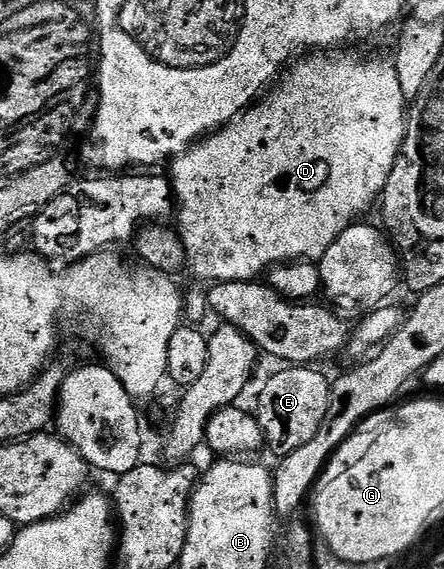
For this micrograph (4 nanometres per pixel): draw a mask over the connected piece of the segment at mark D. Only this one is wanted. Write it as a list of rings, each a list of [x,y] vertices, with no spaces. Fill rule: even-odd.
[[[314,53],[314,54],[311,54],[311,55],[310,55],[310,56],[309,56],[309,57],[306,57],[306,58],[310,58],[310,57],[311,57],[311,59],[306,59],[306,58],[303,58],[303,59],[302,59],[302,60],[301,60],[301,61],[298,61],[298,62],[302,62],[302,61],[303,61],[303,63],[298,63],[298,62],[295,62],[295,63],[294,63],[294,64],[293,64],[293,66],[291,66],[291,67],[290,67],[290,68],[289,68],[289,70],[287,70],[287,71],[286,71],[286,72],[285,72],[285,74],[283,74],[283,75],[282,75],[282,76],[281,76],[281,79],[280,79],[280,82],[279,82],[279,83],[278,83],[278,84],[277,84],[277,86],[275,86],[275,87],[274,87],[274,88],[273,88],[273,90],[271,90],[271,91],[270,91],[270,92],[269,92],[269,94],[267,94],[267,95],[266,95],[266,96],[265,96],[265,97],[263,97],[263,98],[261,98],[261,99],[259,99],[259,100],[257,100],[257,102],[255,102],[255,103],[254,103],[254,104],[253,104],[253,105],[251,105],[251,106],[249,106],[249,107],[247,107],[247,108],[246,108],[246,110],[245,110],[245,111],[243,111],[243,112],[242,112],[242,114],[241,114],[241,115],[239,115],[239,116],[238,116],[238,118],[236,118],[236,119],[234,119],[234,120],[233,120],[233,121],[232,121],[232,122],[230,122],[230,123],[228,123],[228,124],[226,124],[226,126],[224,126],[224,127],[219,127],[219,128],[218,128],[218,130],[217,130],[217,131],[215,131],[215,132],[213,132],[213,133],[211,133],[211,134],[209,134],[209,135],[207,135],[207,136],[206,136],[206,138],[205,138],[205,139],[203,139],[203,140],[201,140],[201,141],[199,141],[199,142],[197,142],[197,143],[195,143],[195,144],[193,144],[193,145],[191,145],[191,146],[190,146],[190,148],[189,148],[189,149],[187,149],[187,150],[186,150],[186,152],[185,152],[185,153],[184,153],[184,154],[182,154],[182,155],[179,155],[179,156],[178,156],[178,158],[177,158],[177,159],[175,159],[175,160],[173,160],[173,162],[171,162],[171,163],[170,163],[170,164],[169,164],[169,167],[170,167],[170,171],[169,171],[169,170],[168,170],[168,178],[169,178],[169,181],[170,181],[170,185],[171,185],[171,187],[173,187],[173,188],[174,188],[174,198],[175,198],[175,200],[176,200],[176,211],[177,211],[177,215],[176,215],[176,219],[179,219],[179,221],[180,221],[180,222],[182,222],[182,227],[181,227],[181,226],[180,226],[180,234],[181,234],[181,237],[182,237],[182,243],[183,243],[183,245],[185,245],[185,247],[186,247],[186,254],[187,254],[187,256],[188,256],[188,259],[189,259],[189,262],[190,262],[190,263],[191,263],[191,264],[193,264],[193,263],[198,263],[198,275],[199,275],[199,277],[200,277],[200,278],[202,278],[202,279],[210,279],[210,278],[211,278],[211,279],[210,279],[210,280],[214,280],[214,281],[229,281],[229,280],[232,280],[232,279],[235,279],[235,280],[236,280],[236,281],[254,281],[254,280],[257,280],[257,279],[258,279],[258,278],[259,278],[259,277],[262,277],[262,276],[265,276],[265,275],[266,275],[266,274],[267,274],[267,272],[269,272],[269,271],[270,271],[270,269],[271,269],[271,268],[272,268],[272,267],[274,267],[274,266],[275,266],[275,265],[277,265],[277,264],[286,264],[286,263],[288,263],[288,262],[291,262],[291,261],[318,261],[318,260],[319,260],[319,259],[320,259],[320,258],[321,258],[321,257],[322,257],[322,255],[323,255],[323,254],[324,254],[324,253],[325,253],[325,251],[326,251],[326,250],[327,250],[327,249],[328,249],[328,247],[329,247],[329,246],[330,246],[330,245],[332,245],[332,243],[333,243],[333,242],[334,242],[334,241],[336,241],[336,239],[337,239],[337,238],[338,238],[338,237],[340,237],[340,235],[341,235],[341,234],[342,234],[342,233],[344,233],[344,231],[345,231],[345,230],[346,230],[346,229],[348,229],[348,227],[349,227],[349,226],[350,226],[350,225],[351,225],[351,224],[352,224],[352,223],[354,223],[354,222],[355,222],[355,220],[357,220],[357,219],[358,219],[358,218],[359,218],[359,217],[362,217],[362,216],[365,216],[365,215],[362,215],[362,214],[364,214],[364,213],[365,213],[365,211],[366,211],[366,210],[368,210],[368,209],[369,209],[369,207],[370,207],[370,206],[372,206],[372,205],[373,205],[373,203],[374,203],[374,206],[375,206],[375,203],[376,203],[376,200],[377,200],[377,199],[378,199],[378,198],[379,198],[379,196],[381,196],[381,193],[382,193],[382,190],[383,190],[383,189],[384,189],[384,185],[385,185],[385,184],[386,184],[386,182],[387,182],[387,181],[388,181],[388,177],[389,177],[389,176],[390,176],[390,174],[391,174],[391,173],[392,173],[392,169],[393,169],[393,168],[394,168],[394,159],[393,159],[393,158],[390,158],[390,157],[394,157],[394,156],[397,156],[397,154],[398,154],[398,152],[399,152],[399,151],[401,151],[401,149],[402,149],[402,139],[403,139],[403,138],[404,138],[404,137],[405,137],[405,135],[406,135],[406,117],[407,117],[407,112],[406,112],[406,111],[405,111],[405,110],[404,110],[404,98],[403,98],[403,96],[402,96],[402,93],[401,93],[401,89],[400,89],[400,88],[399,88],[399,87],[398,87],[398,85],[397,85],[397,82],[396,82],[396,80],[395,80],[395,72],[394,72],[394,69],[393,69],[393,66],[390,66],[390,65],[387,65],[387,64],[386,64],[386,67],[385,67],[385,65],[384,65],[384,64],[382,64],[382,63],[377,63],[377,61],[376,61],[376,60],[374,60],[374,59],[366,59],[366,60],[362,60],[362,59],[361,59],[361,57],[360,57],[360,56],[358,56],[358,55],[334,55],[334,54],[338,54],[338,53]],[[381,143],[383,143],[383,145],[384,145],[384,146],[386,146],[386,151],[387,151],[387,153],[388,153],[388,154],[390,154],[390,157],[388,157],[388,159],[358,159],[358,158],[360,158],[360,157],[361,157],[361,155],[362,155],[362,146],[366,146],[366,147],[378,147],[378,146],[380,146],[380,145],[381,145]]]

